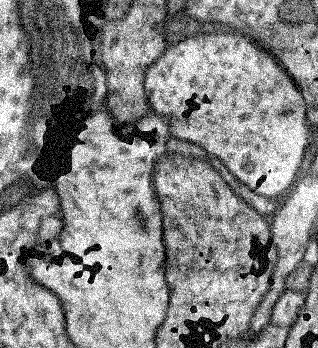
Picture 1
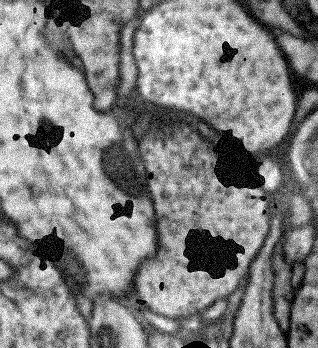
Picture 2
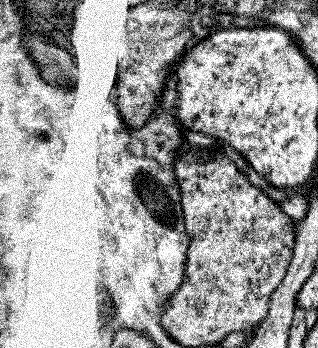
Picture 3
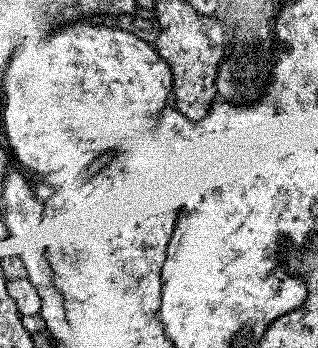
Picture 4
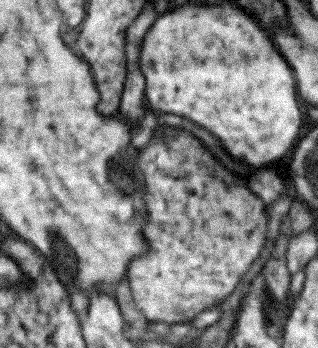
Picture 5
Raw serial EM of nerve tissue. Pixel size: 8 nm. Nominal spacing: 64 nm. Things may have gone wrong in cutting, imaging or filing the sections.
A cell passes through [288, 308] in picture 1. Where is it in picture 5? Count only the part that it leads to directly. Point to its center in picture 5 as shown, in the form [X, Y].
[303, 247]

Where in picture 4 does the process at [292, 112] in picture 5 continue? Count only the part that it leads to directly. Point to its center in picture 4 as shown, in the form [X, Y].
[96, 87]

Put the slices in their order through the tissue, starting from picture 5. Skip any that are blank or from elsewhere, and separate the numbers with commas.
5, 2, 3, 4, 1

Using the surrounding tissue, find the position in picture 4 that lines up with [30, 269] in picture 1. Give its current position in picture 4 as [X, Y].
[298, 300]

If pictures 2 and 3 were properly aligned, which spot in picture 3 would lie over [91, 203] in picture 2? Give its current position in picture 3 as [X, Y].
[120, 224]

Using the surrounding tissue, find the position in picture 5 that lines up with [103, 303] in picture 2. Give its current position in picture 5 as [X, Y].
[99, 307]

